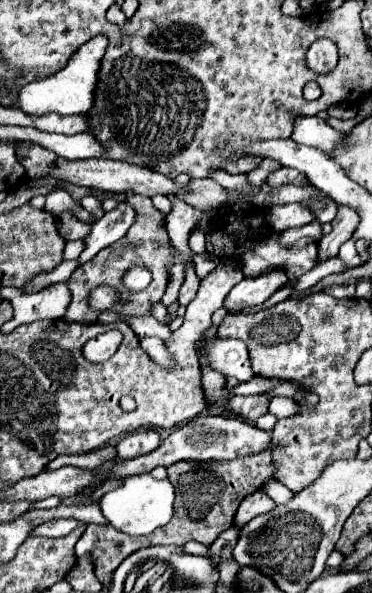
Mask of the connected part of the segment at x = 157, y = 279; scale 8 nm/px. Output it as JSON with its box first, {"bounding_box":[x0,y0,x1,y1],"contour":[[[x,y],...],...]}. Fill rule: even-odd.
{"bounding_box":[64,195,172,323],"contour":[[[132,195],[132,197],[126,199],[126,203],[132,205],[132,209],[136,211],[136,219],[134,219],[132,227],[128,229],[126,237],[122,237],[120,241],[102,249],[92,261],[80,265],[72,273],[72,277],[70,277],[72,303],[70,303],[70,307],[64,315],[66,321],[74,321],[74,323],[96,323],[98,321],[98,313],[92,311],[90,305],[88,305],[88,293],[102,283],[118,289],[118,293],[124,297],[126,303],[118,303],[116,307],[112,307],[112,309],[118,309],[122,315],[148,315],[150,305],[156,303],[162,297],[164,287],[168,283],[168,271],[170,271],[170,265],[172,265],[172,249],[170,249],[170,239],[168,239],[168,233],[166,233],[166,227],[164,227],[164,215],[152,205],[152,199],[144,197],[144,195]],[[134,265],[144,265],[152,273],[150,285],[144,291],[138,291],[138,293],[128,291],[122,285],[122,275]]]}

